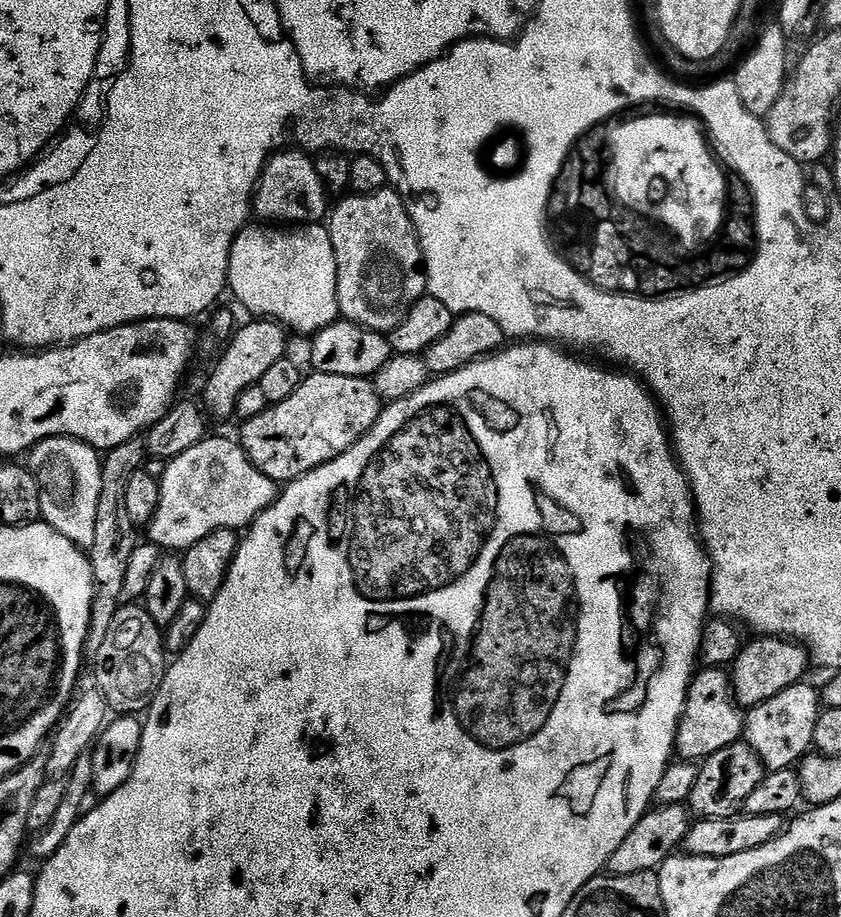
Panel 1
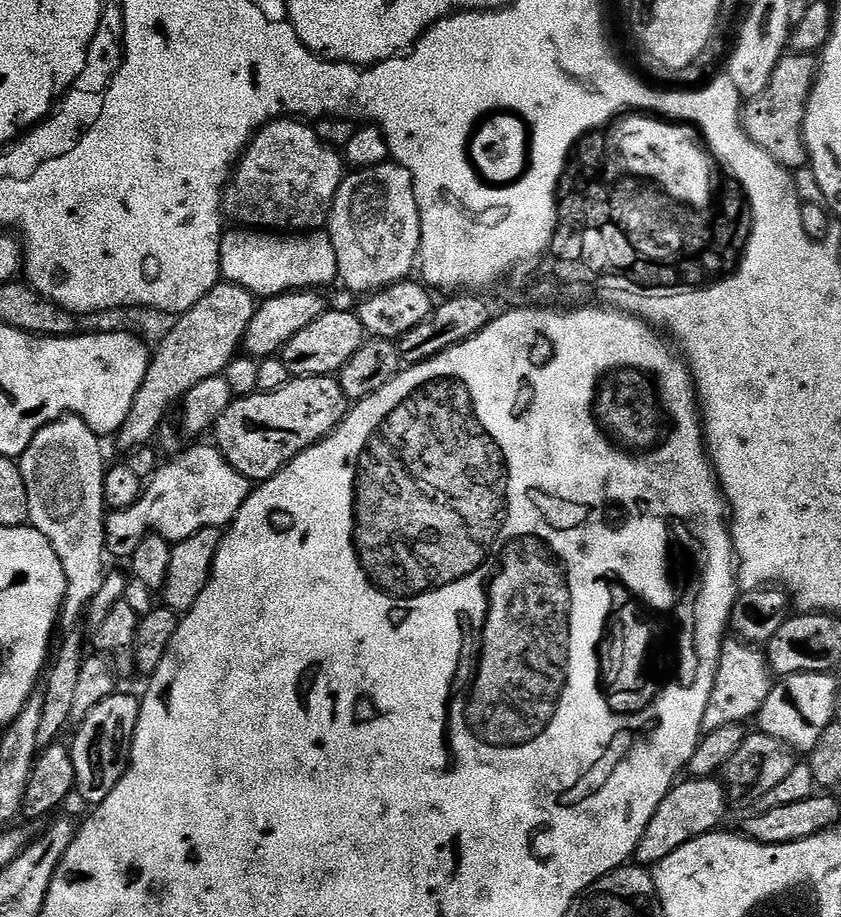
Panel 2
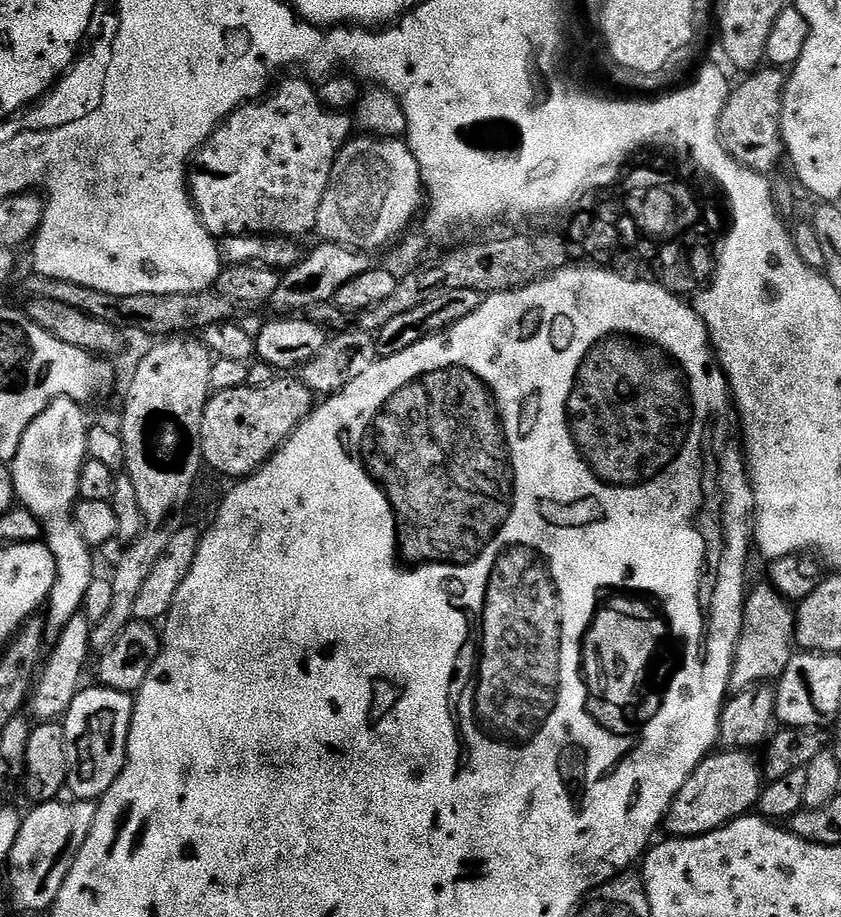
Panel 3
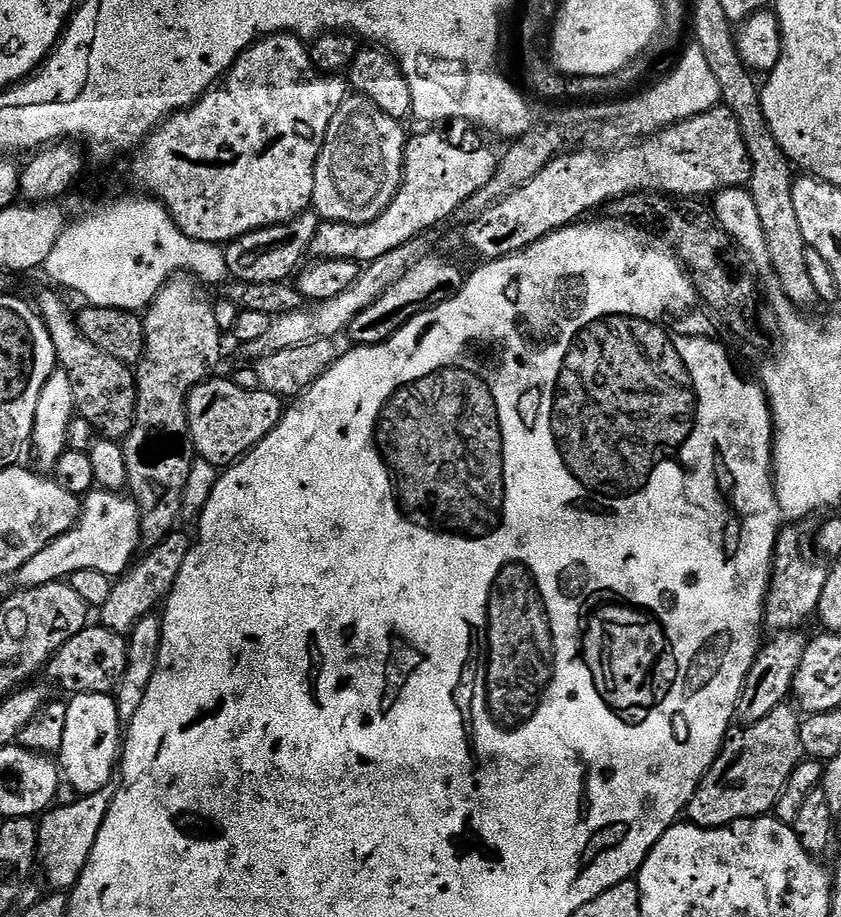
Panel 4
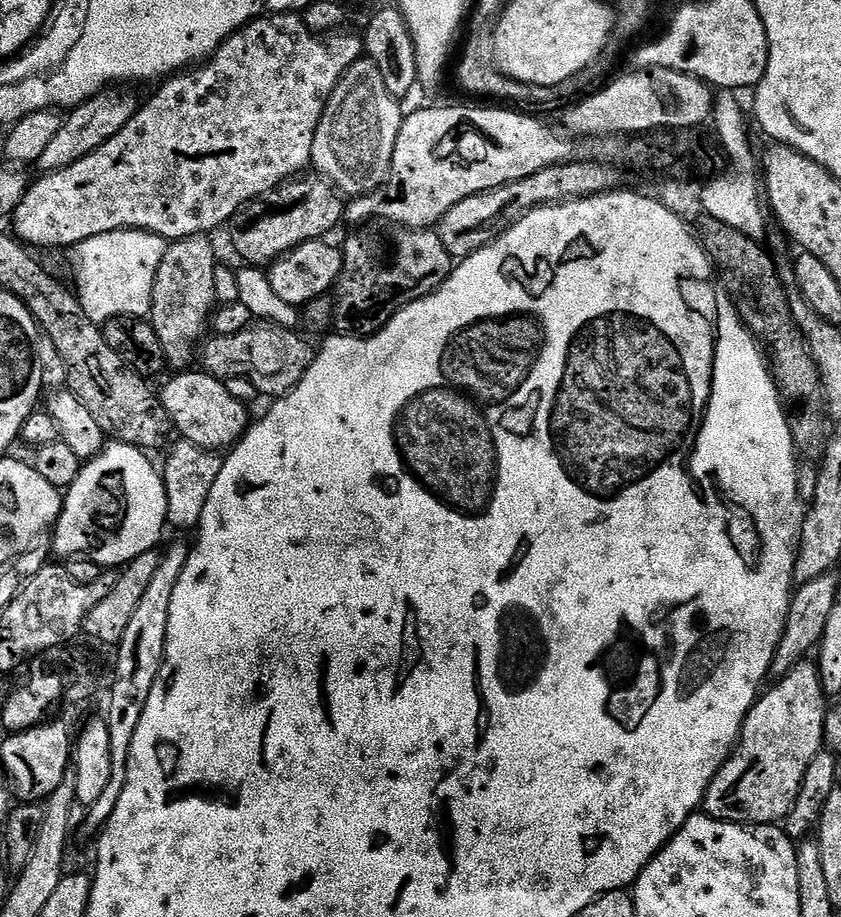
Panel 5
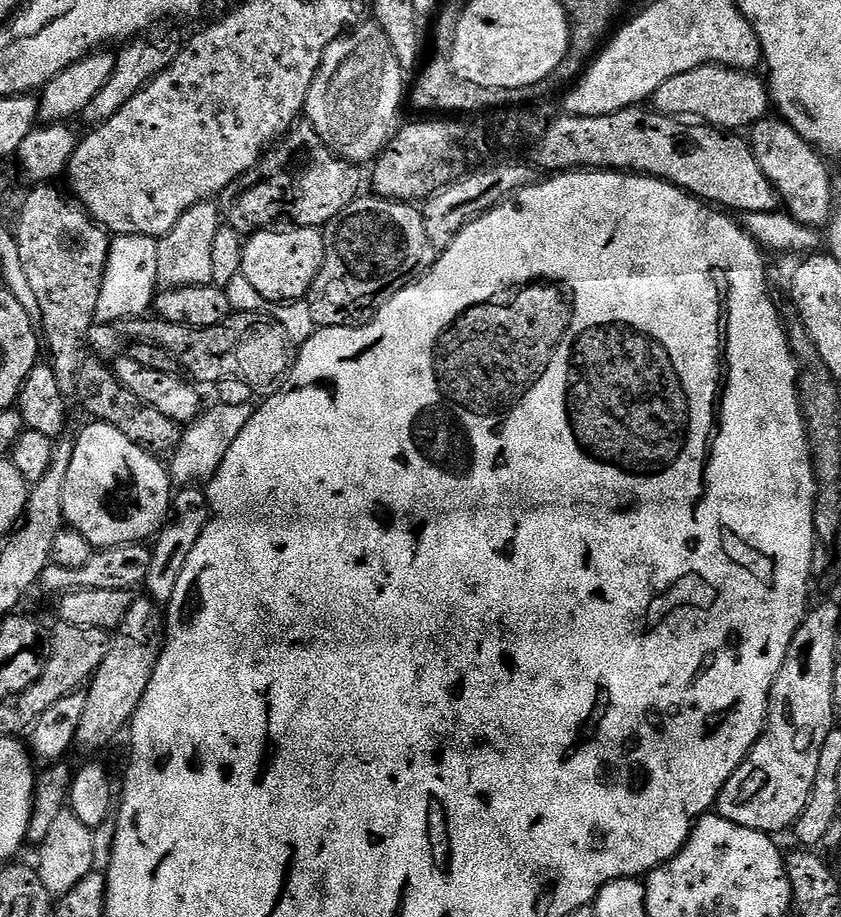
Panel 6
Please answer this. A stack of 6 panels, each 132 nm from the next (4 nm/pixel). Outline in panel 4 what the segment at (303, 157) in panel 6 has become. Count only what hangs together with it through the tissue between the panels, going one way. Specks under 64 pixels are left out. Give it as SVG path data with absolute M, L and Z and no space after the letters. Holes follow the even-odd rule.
M309 210L293 220L287 220L284 224L259 228L239 236L224 248L229 277L241 284L287 281L301 267L300 259L303 258L304 252L306 256L311 249L314 230L318 230L320 223L315 211Z

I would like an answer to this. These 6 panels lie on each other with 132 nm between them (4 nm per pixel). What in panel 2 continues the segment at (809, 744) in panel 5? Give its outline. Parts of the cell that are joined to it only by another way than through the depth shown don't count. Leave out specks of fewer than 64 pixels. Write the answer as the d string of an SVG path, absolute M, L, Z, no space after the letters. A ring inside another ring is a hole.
M681 779L668 791L666 798L662 798L658 810L654 810L654 818L650 818L650 826L646 826L646 834L642 834L636 847L635 859L644 866L654 866L662 862L662 858L674 854L678 846L686 846L686 842L694 838L717 831L723 825L720 823L724 820L724 811L727 808L730 808L728 793L719 779Z

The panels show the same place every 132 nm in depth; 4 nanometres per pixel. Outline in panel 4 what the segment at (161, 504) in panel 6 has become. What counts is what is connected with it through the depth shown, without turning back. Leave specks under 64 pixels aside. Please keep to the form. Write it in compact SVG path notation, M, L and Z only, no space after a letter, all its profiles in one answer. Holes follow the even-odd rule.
M93 490L83 497L82 511L78 519L72 525L72 531L62 534L57 540L52 540L38 554L34 554L20 567L18 573L19 582L25 588L42 586L46 582L64 580L83 568L97 567L96 540L104 528L116 528L116 568L117 573L128 571L137 555L136 544L140 540L140 514L136 510L135 500L116 490Z

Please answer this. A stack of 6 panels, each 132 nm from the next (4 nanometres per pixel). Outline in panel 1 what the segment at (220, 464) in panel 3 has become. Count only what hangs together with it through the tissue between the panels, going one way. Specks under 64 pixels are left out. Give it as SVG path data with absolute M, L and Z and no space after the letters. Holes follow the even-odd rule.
M313 371L311 375L305 375L298 388L285 401L269 403L268 409L258 414L258 418L243 421L241 428L244 429L238 435L238 443L250 462L254 462L254 466L258 466L258 470L262 470L266 478L277 482L297 480L350 450L350 446L354 446L354 442L361 440L378 422L382 401L371 379L342 378L338 374L317 371Z

